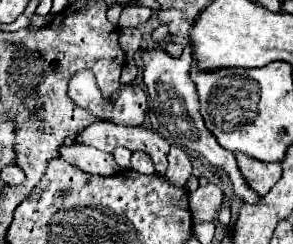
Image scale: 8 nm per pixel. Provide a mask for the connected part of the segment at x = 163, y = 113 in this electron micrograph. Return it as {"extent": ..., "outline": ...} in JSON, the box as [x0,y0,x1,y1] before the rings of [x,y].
{"extent":[143,44,261,204],"outline":[[[187,44],[183,48],[183,54],[179,58],[171,58],[161,48],[151,48],[143,56],[143,62],[145,62],[145,66],[143,66],[143,82],[145,82],[147,92],[149,92],[149,120],[153,124],[153,130],[159,132],[169,144],[173,144],[173,146],[185,146],[185,148],[191,148],[191,150],[199,152],[201,156],[205,156],[213,166],[221,168],[229,176],[235,194],[245,204],[259,204],[261,196],[255,194],[255,190],[247,186],[243,174],[237,168],[237,160],[235,160],[233,152],[223,150],[217,144],[215,136],[203,124],[203,118],[199,114],[197,90],[195,90],[195,84],[189,78],[189,68],[193,64],[191,44]]]}

